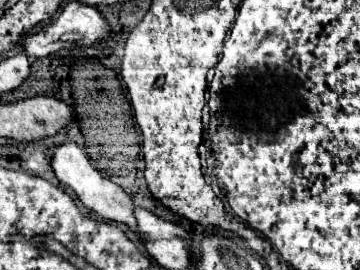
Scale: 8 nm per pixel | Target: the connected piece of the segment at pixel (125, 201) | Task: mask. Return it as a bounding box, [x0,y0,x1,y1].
[52,142,140,236]

